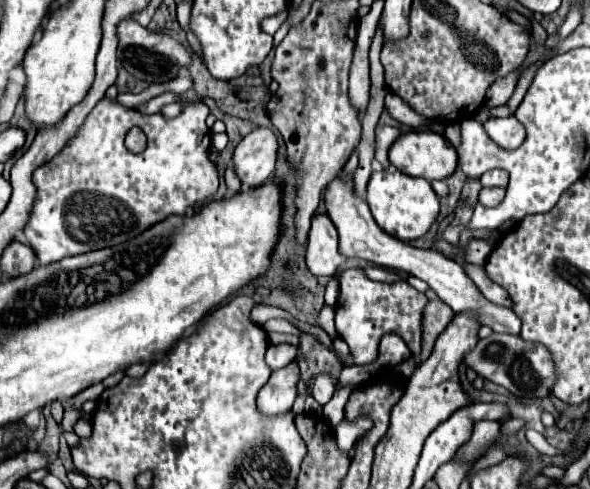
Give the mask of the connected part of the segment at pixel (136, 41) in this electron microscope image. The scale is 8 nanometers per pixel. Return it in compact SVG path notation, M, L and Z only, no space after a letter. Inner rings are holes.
M126 19L118 25L118 59L122 67L140 81L146 83L168 83L178 77L178 71L192 63L192 53L166 33L154 33L138 25L134 19Z

